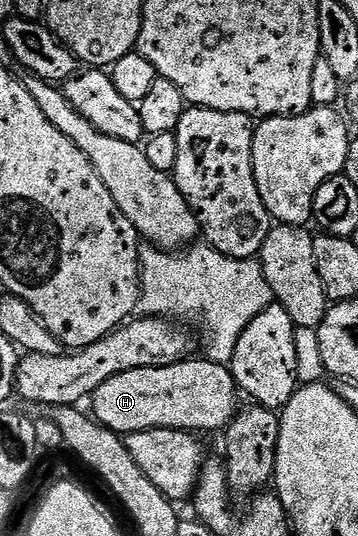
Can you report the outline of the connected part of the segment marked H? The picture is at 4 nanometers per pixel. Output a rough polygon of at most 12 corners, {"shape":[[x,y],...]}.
{"shape":[[153,364],[106,378],[96,423],[216,432],[238,411],[227,364]]}

